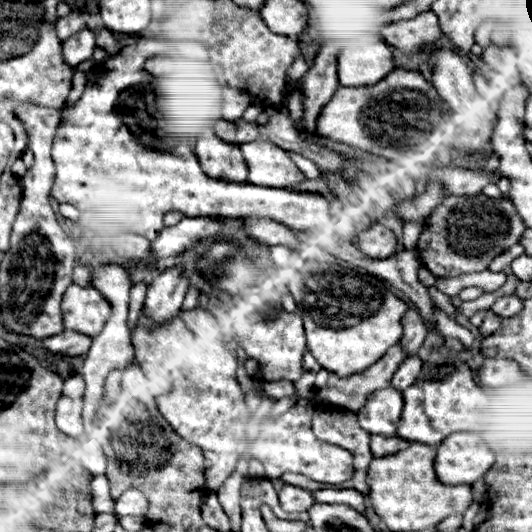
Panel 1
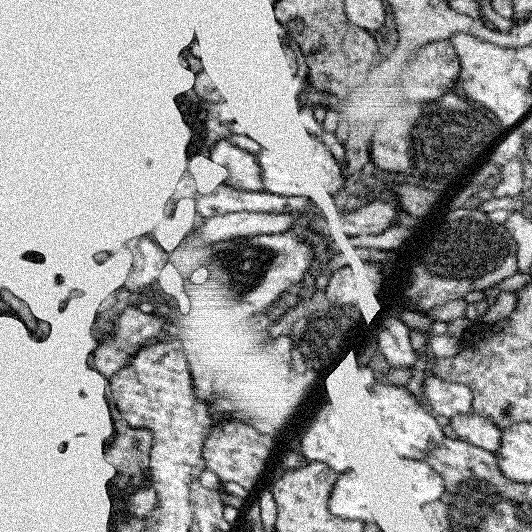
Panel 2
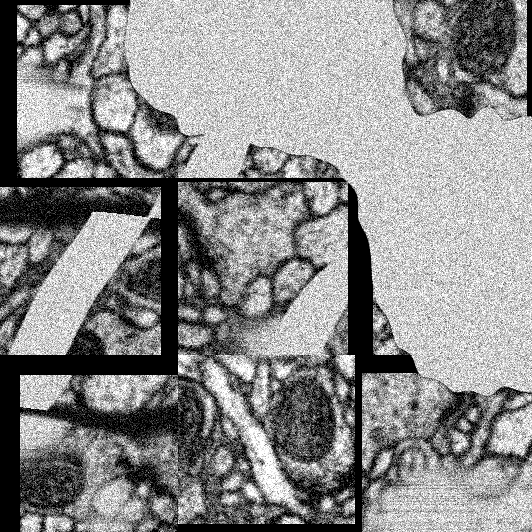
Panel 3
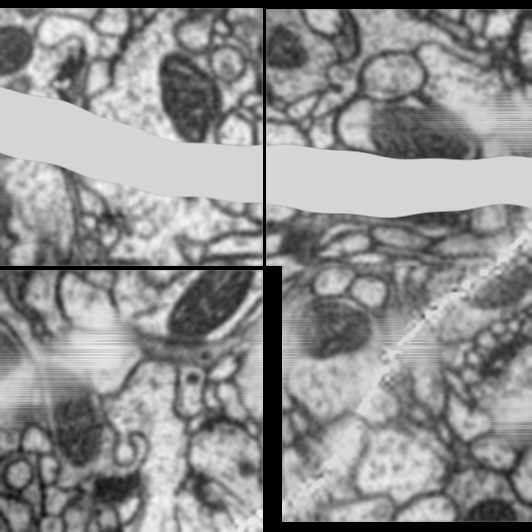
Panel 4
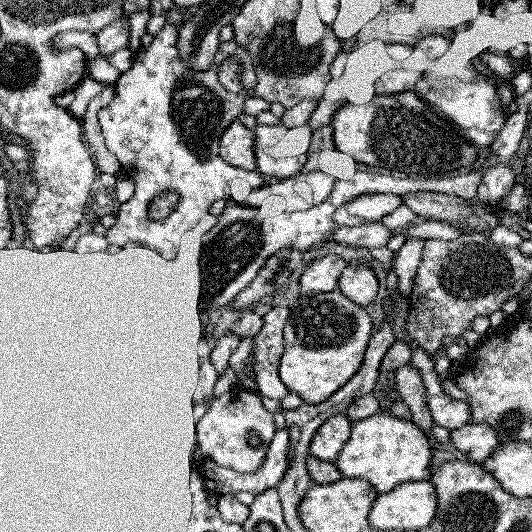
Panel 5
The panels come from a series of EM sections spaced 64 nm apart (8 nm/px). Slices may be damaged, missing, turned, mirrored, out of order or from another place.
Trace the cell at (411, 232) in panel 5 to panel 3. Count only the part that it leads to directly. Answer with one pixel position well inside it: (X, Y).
(235, 481)

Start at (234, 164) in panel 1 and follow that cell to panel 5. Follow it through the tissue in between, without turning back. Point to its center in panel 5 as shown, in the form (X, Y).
(237, 141)

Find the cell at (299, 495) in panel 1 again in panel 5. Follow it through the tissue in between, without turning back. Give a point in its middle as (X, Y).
(229, 508)

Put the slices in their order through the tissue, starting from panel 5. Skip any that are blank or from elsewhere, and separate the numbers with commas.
5, 4, 2, 3, 1

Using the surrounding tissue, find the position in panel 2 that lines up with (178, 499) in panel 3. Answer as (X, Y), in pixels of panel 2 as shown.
(404, 177)

